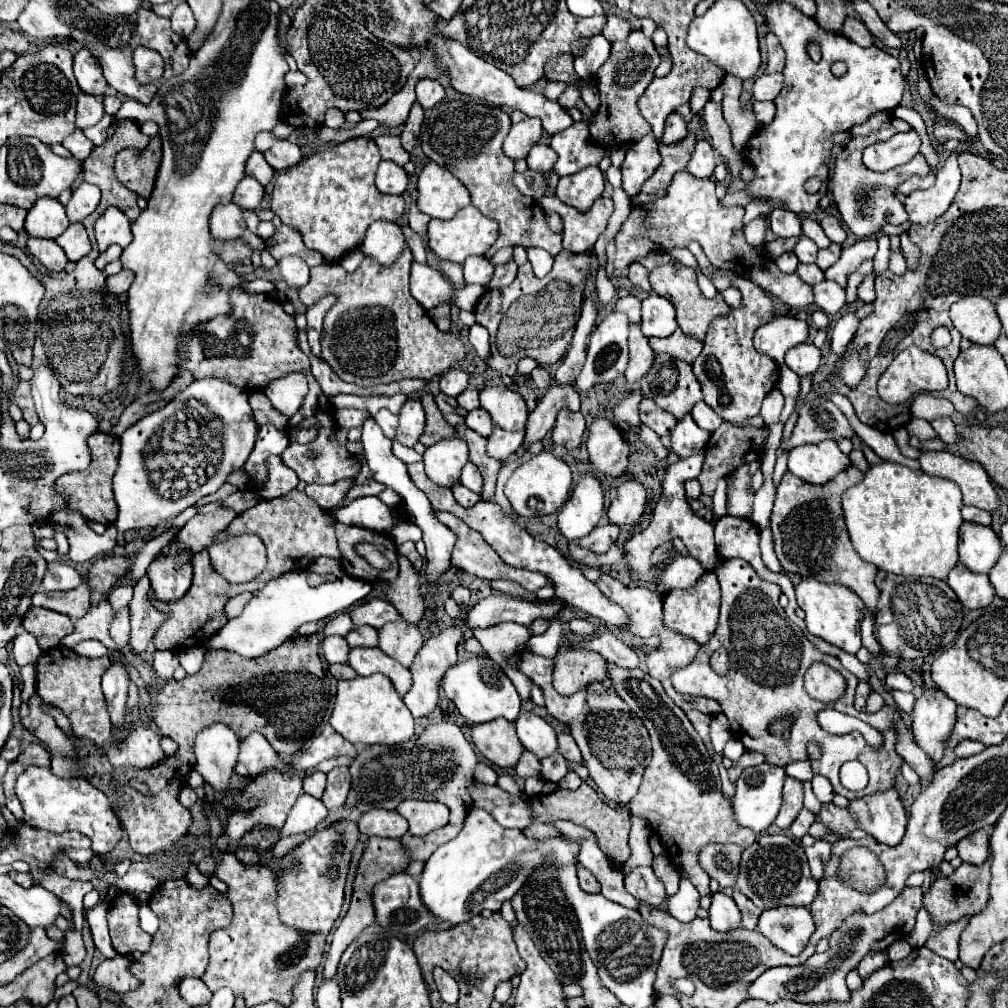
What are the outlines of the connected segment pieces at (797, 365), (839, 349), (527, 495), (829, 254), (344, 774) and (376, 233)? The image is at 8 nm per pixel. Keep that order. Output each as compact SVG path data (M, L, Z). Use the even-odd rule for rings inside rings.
M800 344L786 354L786 364L798 376L814 374L820 366L820 350L814 344Z
M854 312L840 316L840 320L836 322L836 326L830 332L832 334L832 346L830 348L834 354L840 356L842 352L846 352L846 344L852 340L858 324L860 324L860 318Z
M542 450L530 462L520 464L512 472L512 476L508 478L508 482L504 486L504 494L510 500L510 506L518 516L538 518L538 516L546 516L546 514L560 510L568 498L570 486L572 486L572 474L570 474L568 464L560 458L556 458L552 452Z
M830 244L828 248L820 250L820 252L818 252L818 260L816 260L818 268L822 268L822 270L830 268L832 264L836 264L836 262L838 262L840 254L842 254L842 246L840 246L840 244Z
M334 768L328 772L328 786L322 796L322 802L328 810L342 808L350 790L350 772L348 768Z
M374 222L358 248L380 266L390 266L404 252L404 234L396 222Z

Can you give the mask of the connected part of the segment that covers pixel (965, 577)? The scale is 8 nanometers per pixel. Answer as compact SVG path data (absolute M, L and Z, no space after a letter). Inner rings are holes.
M958 564L950 576L948 586L956 592L960 604L968 610L986 608L994 598L994 588L986 574L974 574L964 564Z

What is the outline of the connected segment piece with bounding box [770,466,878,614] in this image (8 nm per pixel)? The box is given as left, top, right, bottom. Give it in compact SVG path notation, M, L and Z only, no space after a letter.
M850 466L848 470L840 472L832 482L814 486L808 482L798 482L792 472L784 472L780 484L776 486L770 530L774 540L774 552L786 574L816 578L818 582L826 584L842 584L862 598L866 610L876 614L878 600L874 578L878 568L874 568L874 564L870 562L864 562L852 548L840 504L844 490L858 484L862 478L864 474L858 468Z

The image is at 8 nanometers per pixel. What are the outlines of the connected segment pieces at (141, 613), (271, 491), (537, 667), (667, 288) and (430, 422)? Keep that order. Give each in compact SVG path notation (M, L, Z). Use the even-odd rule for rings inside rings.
M148 576L140 578L134 586L134 598L132 602L128 604L130 608L130 652L132 654L142 654L146 652L148 644L152 642L152 636L156 634L156 630L166 622L166 614L158 612L146 598L150 590L150 582L148 582Z
M270 456L266 464L268 464L268 474L270 474L266 488L258 490L258 487L252 487L250 489L256 492L258 498L272 500L278 496L286 496L290 490L294 490L298 486L298 476L294 476L294 472L290 472L290 468L282 466L280 456Z
M526 646L510 658L510 664L524 672L542 690L546 698L546 710L570 728L570 734L590 770L590 778L596 782L602 794L618 806L628 806L640 788L642 772L652 756L650 736L642 720L614 690L598 682L588 684L572 696L560 696L552 686L552 660L530 652Z
M660 266L660 268L650 272L650 284L652 284L652 290L658 296L670 300L670 304L676 308L676 320L678 320L678 326L682 328L682 332L692 336L692 338L696 338L696 340L704 340L704 336L708 332L708 326L710 326L710 322L714 318L726 316L732 310L724 302L724 298L720 294L714 296L714 298L706 298L700 292L694 268L686 268L686 266Z
M424 392L422 398L420 398L420 402L422 402L424 412L426 412L426 430L424 430L422 438L420 438L420 442L424 446L432 446L432 444L436 444L436 442L440 442L444 438L454 438L456 430L454 430L454 426L450 426L444 420L442 412L438 410L438 406L434 402L434 396L428 394L428 392Z

